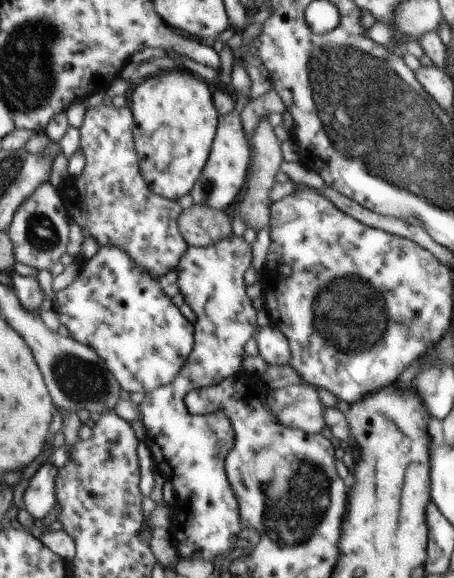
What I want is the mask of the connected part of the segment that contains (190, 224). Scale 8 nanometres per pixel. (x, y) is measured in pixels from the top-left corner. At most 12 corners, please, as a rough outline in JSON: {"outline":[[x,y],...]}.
{"outline":[[194,204],[178,225],[191,247],[231,235],[229,211]]}

